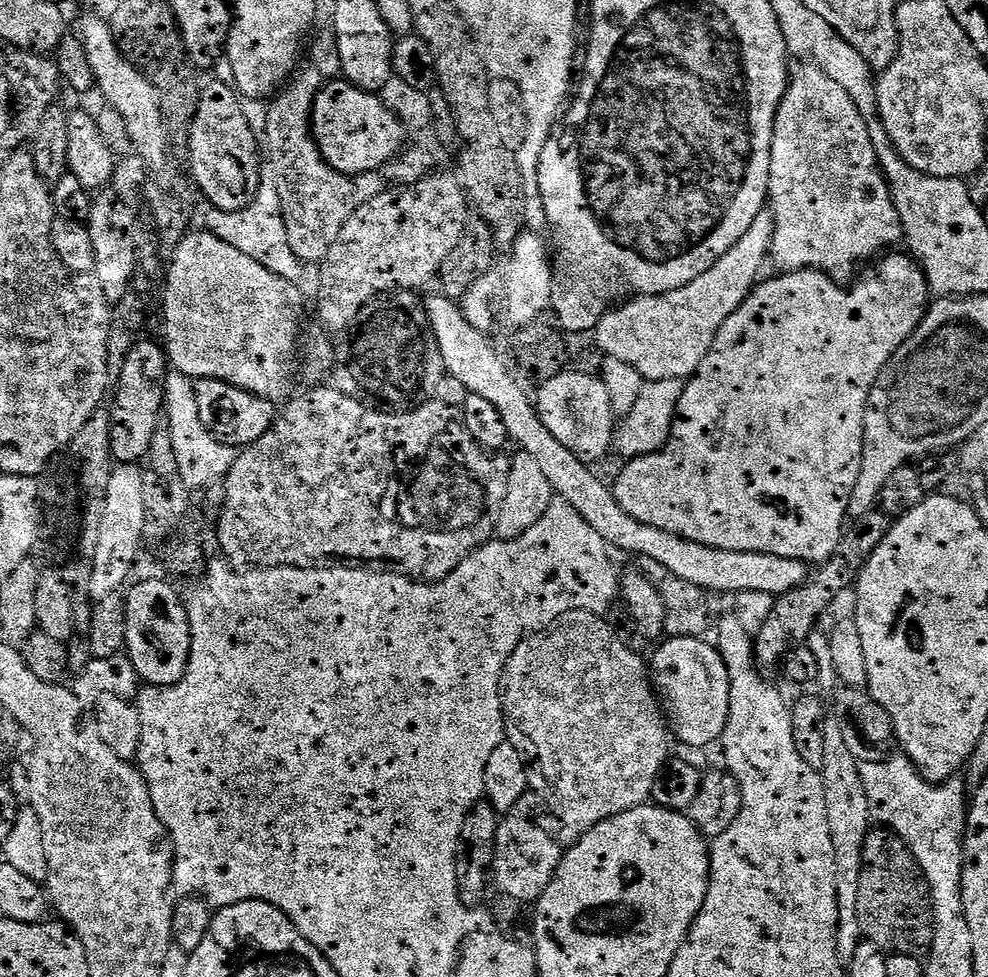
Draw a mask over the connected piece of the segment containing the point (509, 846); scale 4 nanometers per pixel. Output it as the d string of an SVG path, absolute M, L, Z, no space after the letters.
M529 790L520 799L515 811L505 815L500 821L496 835L496 857L492 867L495 887L500 887L512 900L535 902L550 886L562 859L562 845L551 831L547 832L530 813L538 805L535 792Z

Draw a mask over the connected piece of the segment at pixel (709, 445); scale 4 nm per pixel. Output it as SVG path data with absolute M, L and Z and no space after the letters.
M896 254L885 255L869 276L861 275L851 287L831 280L824 272L814 268L776 274L773 280L765 279L757 283L742 306L738 306L738 310L734 310L734 314L730 314L730 318L722 322L722 330L718 330L706 358L702 358L698 370L685 383L668 443L658 454L638 456L635 460L627 461L623 465L625 468L617 474L614 491L618 506L622 506L622 510L626 510L630 518L646 522L646 526L670 530L670 534L678 534L690 542L698 542L714 550L774 554L778 558L800 560L809 566L825 564L840 549L840 540L846 531L844 520L849 519L850 494L854 494L854 486L862 470L864 419L874 382L880 377L890 358L894 358L894 354L912 337L930 303L928 279L919 264L911 255L892 255Z

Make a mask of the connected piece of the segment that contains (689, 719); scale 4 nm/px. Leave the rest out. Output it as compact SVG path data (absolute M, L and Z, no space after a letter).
M674 636L665 639L660 646L652 660L650 656L650 679L671 735L675 739L677 736L688 748L704 748L715 740L717 743L723 737L730 714L731 684L715 643L698 636Z

